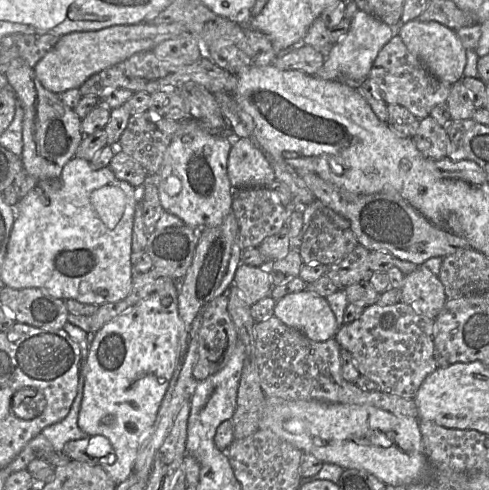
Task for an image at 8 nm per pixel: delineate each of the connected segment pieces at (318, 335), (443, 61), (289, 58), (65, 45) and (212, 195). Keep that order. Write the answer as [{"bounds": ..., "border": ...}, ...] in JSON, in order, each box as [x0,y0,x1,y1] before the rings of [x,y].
[{"bounds":[274,290,338,341],"border":[[[306,290],[290,293],[275,303],[274,316],[313,341],[334,338],[338,325],[325,297]]]},{"bounds":[398,19,466,85],"border":[[[414,19],[404,23],[398,35],[408,50],[439,80],[453,85],[463,78],[466,49],[452,29],[436,21],[423,22]]]},{"bounds":[273,41,325,75],"border":[[[302,41],[283,50],[273,61],[280,70],[299,70],[308,75],[315,75],[323,66],[325,56],[314,47]]]},{"bounds":[34,23,186,94],"border":[[[181,23],[114,25],[97,31],[72,32],[59,38],[55,46],[36,64],[34,71],[46,89],[62,94],[69,89],[78,89],[90,76],[136,53],[152,51],[161,42],[186,32]]]},{"bounds":[159,118,233,228],"border":[[[193,118],[182,120],[180,129],[164,153],[160,168],[159,197],[163,210],[179,217],[184,225],[192,228],[213,228],[221,225],[226,216],[231,213],[233,199],[233,188],[227,175],[231,147],[227,138],[208,134],[201,123]]]}]

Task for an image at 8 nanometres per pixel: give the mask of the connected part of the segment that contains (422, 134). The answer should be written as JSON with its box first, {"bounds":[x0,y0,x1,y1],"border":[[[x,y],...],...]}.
{"bounds":[414,115,449,160],"border":[[[430,115],[419,120],[414,142],[421,154],[432,160],[441,160],[447,157],[449,137],[444,127]]]}

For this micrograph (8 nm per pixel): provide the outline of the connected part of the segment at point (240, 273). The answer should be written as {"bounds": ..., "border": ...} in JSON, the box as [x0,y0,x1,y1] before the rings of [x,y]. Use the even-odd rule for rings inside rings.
{"bounds":[233,263,273,307],"border":[[[242,263],[236,270],[233,284],[250,307],[269,296],[273,287],[270,273]]]}

